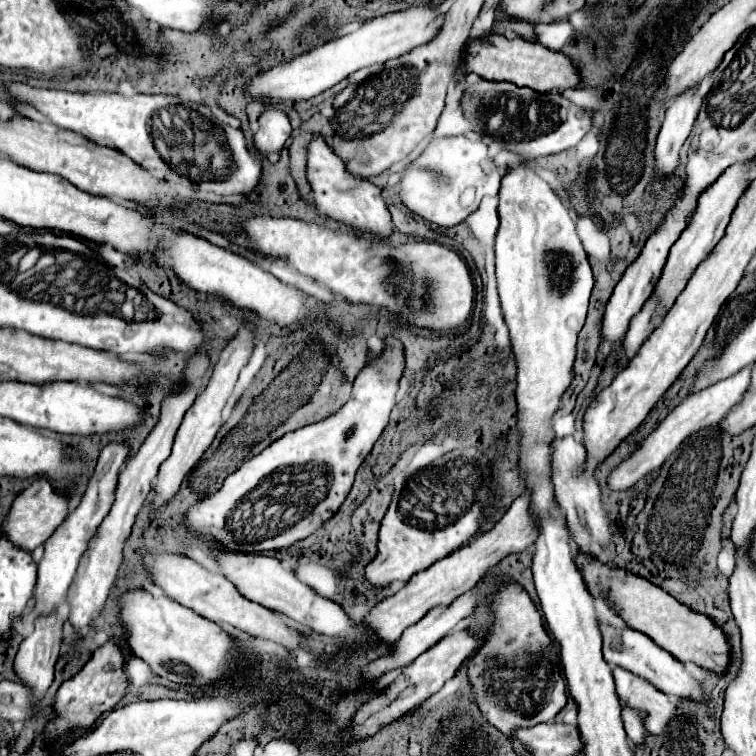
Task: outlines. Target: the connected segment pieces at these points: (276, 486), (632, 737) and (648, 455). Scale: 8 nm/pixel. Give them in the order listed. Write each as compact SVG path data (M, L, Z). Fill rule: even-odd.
M386 337L384 341L384 349L374 355L374 359L368 361L366 367L354 379L352 397L338 413L330 415L320 423L286 433L284 437L268 445L260 455L246 461L238 471L226 477L220 491L188 509L186 525L192 527L192 531L198 533L202 539L208 539L214 545L222 545L222 549L234 553L258 553L290 547L296 541L302 541L312 535L324 521L328 521L350 493L358 467L388 425L390 411L396 405L394 395L398 391L398 381L404 373L404 347L402 341L394 337Z
M624 709L622 711L622 721L624 721L624 729L626 729L626 735L628 735L628 741L632 745L636 743L642 743L644 737L646 737L646 729L642 725L642 717L640 713L636 713L634 709Z
M746 367L746 369L742 369L740 373L736 373L736 375L732 375L732 377L724 379L724 381L720 381L720 383L716 383L716 385L712 385L712 387L700 391L700 393L694 393L694 395L686 397L678 407L674 407L674 409L656 425L656 429L654 429L620 465L616 465L616 467L608 473L608 485L610 485L610 489L612 489L612 491L626 491L626 489L630 489L630 487L632 487L640 477L644 477L648 471L658 469L658 467L670 457L670 453L672 453L674 449L678 449L678 445L680 445L686 437L690 437L692 433L698 433L700 429L706 429L706 427L710 427L710 425L716 425L716 423L728 413L728 409L734 407L734 405L742 399L744 391L748 389L748 383L750 383L750 369L752 369L752 367Z

